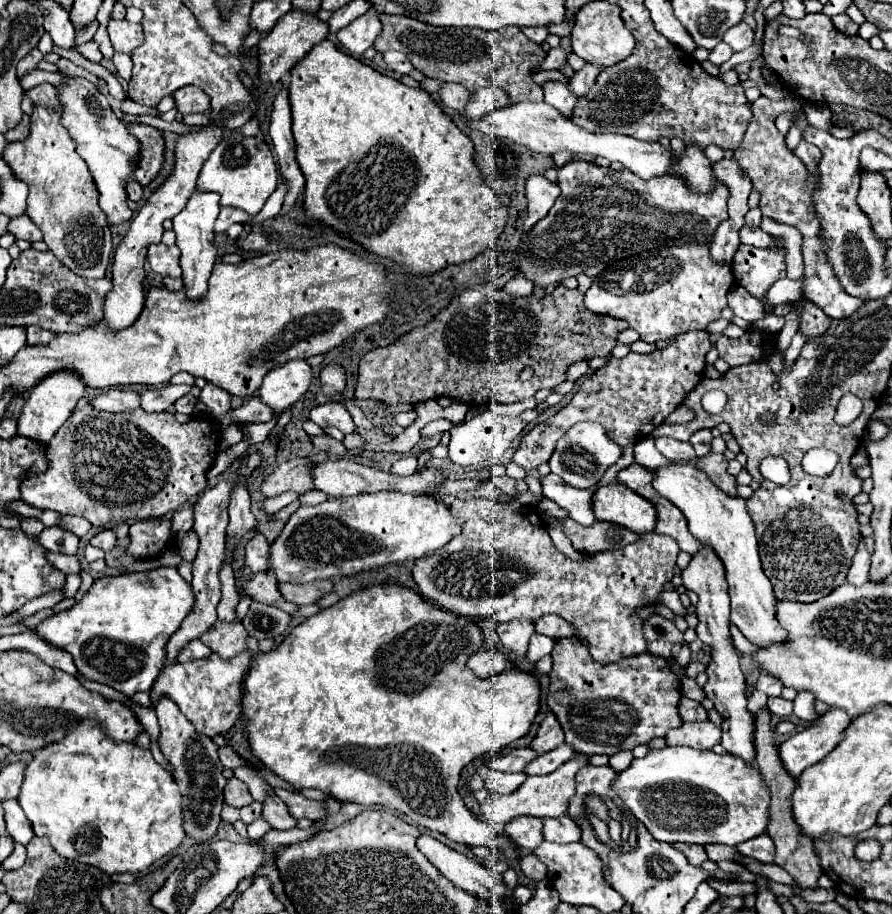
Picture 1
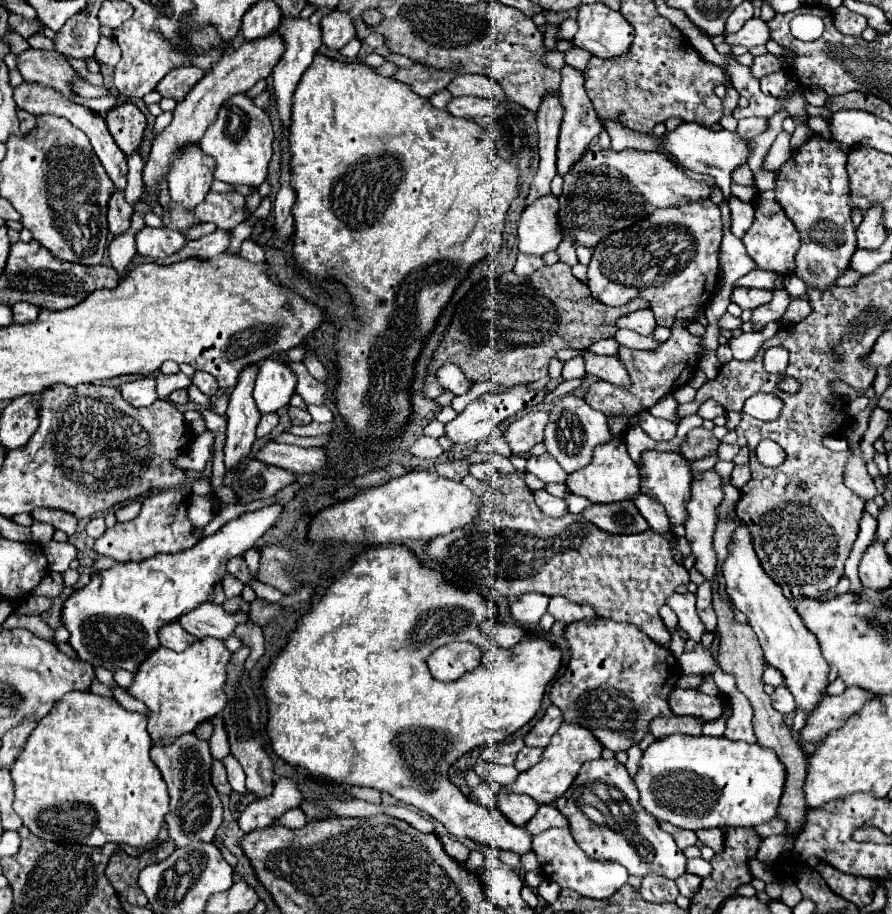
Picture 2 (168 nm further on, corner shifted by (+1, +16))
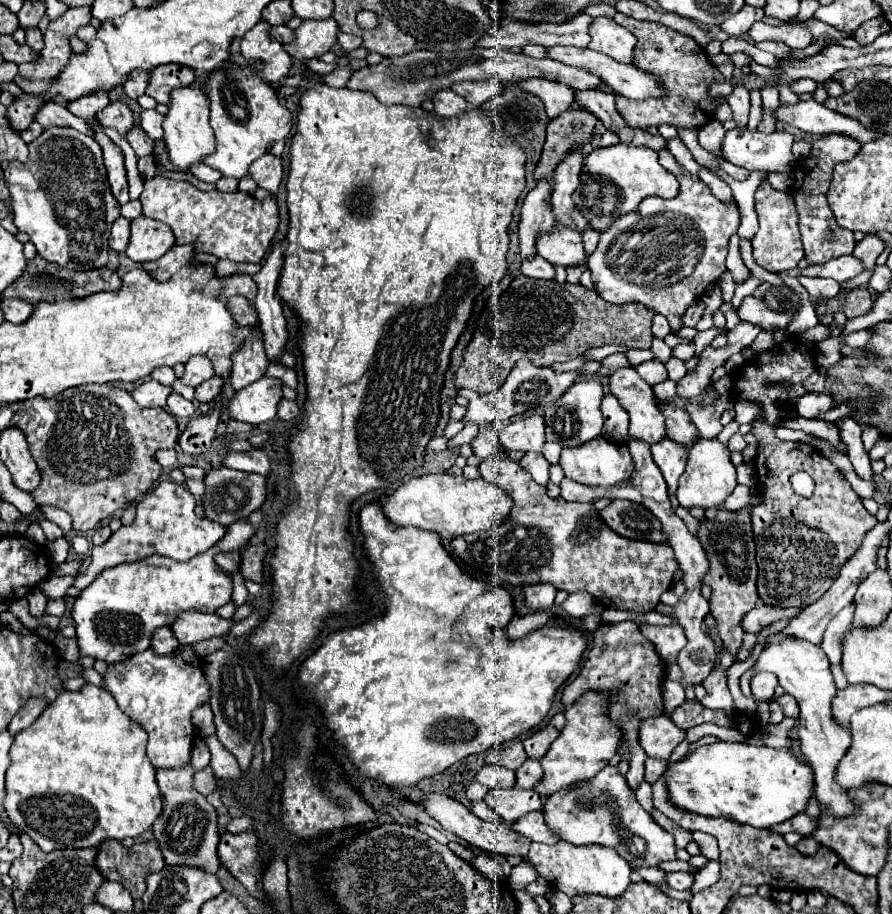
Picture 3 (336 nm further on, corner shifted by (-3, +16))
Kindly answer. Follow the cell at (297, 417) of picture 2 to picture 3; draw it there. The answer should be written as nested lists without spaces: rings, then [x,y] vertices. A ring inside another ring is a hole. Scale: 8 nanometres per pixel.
[[[280,400],[278,404],[278,412],[276,412],[278,418],[282,420],[296,420],[300,416],[300,408],[296,406],[296,402],[290,402],[290,400]]]

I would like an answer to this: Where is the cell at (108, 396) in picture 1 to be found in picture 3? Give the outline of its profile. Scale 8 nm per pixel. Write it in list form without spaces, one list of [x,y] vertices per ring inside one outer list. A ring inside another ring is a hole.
[[[146,380],[144,384],[140,384],[134,392],[132,392],[132,396],[134,396],[134,400],[140,404],[140,406],[148,406],[148,408],[152,408],[152,406],[158,406],[158,408],[164,408],[166,406],[166,398],[170,396],[170,388],[168,386],[164,386],[164,384],[160,384],[160,382],[156,382],[156,380]]]

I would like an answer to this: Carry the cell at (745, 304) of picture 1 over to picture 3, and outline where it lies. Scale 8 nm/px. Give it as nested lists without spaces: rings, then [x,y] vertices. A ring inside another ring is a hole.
[[[760,284],[754,294],[746,296],[738,308],[744,322],[756,324],[762,330],[784,330],[792,324],[800,308],[800,298],[788,286]]]

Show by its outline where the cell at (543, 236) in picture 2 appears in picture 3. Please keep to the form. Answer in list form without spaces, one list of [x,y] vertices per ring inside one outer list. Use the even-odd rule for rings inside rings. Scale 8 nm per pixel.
[[[568,228],[564,232],[550,232],[548,236],[540,236],[536,246],[538,254],[554,266],[584,266],[588,258],[582,246],[582,236]]]

